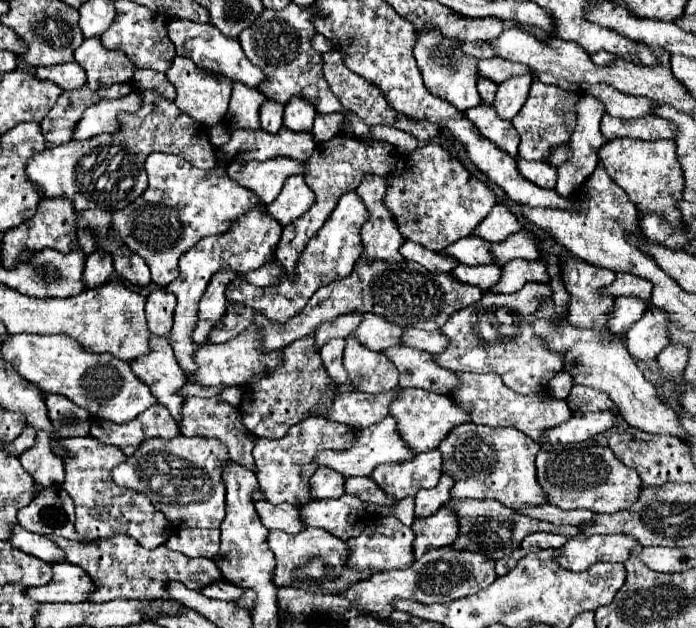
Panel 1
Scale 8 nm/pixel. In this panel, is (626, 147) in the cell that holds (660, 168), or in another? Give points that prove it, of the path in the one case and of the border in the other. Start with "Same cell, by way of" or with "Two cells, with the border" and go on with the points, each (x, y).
Same cell, by way of (642, 160)

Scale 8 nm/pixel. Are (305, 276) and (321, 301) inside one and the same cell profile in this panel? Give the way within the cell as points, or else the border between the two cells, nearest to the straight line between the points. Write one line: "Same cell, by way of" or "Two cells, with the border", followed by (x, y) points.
Two cells, with the border (268, 319), (277, 323), (291, 320), (306, 306), (308, 300), (322, 286), (335, 283), (336, 280), (343, 280), (346, 276), (349, 276), (359, 259)

